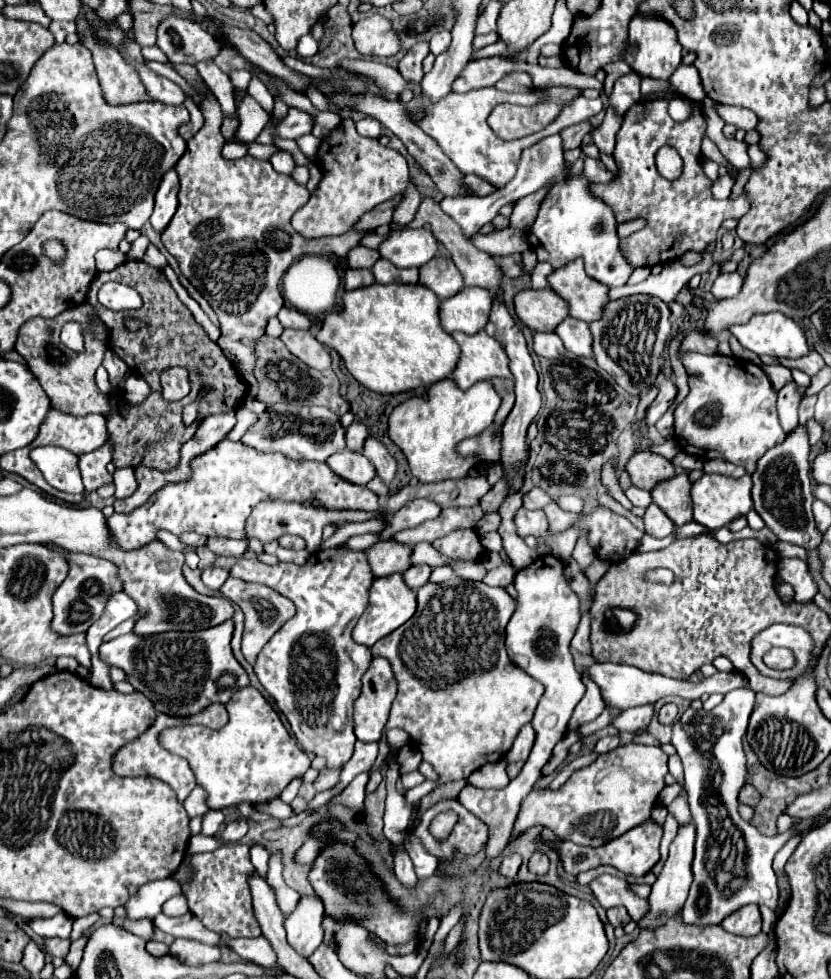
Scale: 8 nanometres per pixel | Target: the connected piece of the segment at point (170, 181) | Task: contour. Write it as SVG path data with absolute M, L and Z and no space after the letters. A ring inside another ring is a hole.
M168 170L160 182L160 188L156 192L156 204L154 204L154 212L150 216L150 224L156 232L162 232L172 216L176 214L176 208L178 208L178 190L180 190L180 184L178 184L178 176L172 170Z

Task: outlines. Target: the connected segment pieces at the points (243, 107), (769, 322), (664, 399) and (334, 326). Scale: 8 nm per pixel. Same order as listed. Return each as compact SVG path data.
M246 96L242 100L242 104L238 106L238 120L240 120L240 126L234 134L234 140L238 142L244 142L244 144L250 144L254 142L254 138L262 132L262 128L268 124L268 112L262 110L262 106L252 98L252 96Z
M780 312L756 314L744 325L729 328L742 346L758 356L770 354L778 358L802 358L808 354L804 330L788 316Z
M660 380L658 388L660 388L658 396L646 410L646 418L644 418L646 426L654 426L662 418L662 414L668 410L668 406L672 404L672 400L676 396L676 386L672 384L672 380Z
M372 284L368 288L358 288L358 290L352 290L352 292L344 292L344 306L340 310L332 310L324 316L322 320L322 326L316 334L316 338L330 350L336 350L338 356L344 360L344 366L346 370L368 390L372 392L378 392L378 394L400 394L400 392L408 392L408 390L414 390L414 388L422 388L422 386L430 386L438 380L444 380L450 376L450 372L454 370L456 362L458 362L458 356L460 356L460 348L458 344L454 342L454 338L442 330L440 326L440 320L438 320L438 304L440 304L440 298L436 294L432 294L432 290L420 286L420 284Z

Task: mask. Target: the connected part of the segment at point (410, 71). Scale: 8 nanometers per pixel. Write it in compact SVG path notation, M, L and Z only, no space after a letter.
M418 42L416 46L412 46L406 56L398 62L398 72L408 78L410 82L420 82L420 78L424 76L422 70L422 60L428 56L428 42Z

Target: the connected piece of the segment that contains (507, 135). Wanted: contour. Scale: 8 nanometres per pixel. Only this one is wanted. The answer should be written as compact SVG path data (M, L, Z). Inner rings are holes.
M570 86L540 88L540 92L544 94L544 102L536 106L514 106L514 104L496 106L488 118L492 130L504 140L528 136L548 126L556 118L556 114L560 114L560 108L568 106L568 102L576 100L576 96L582 96L580 88Z

